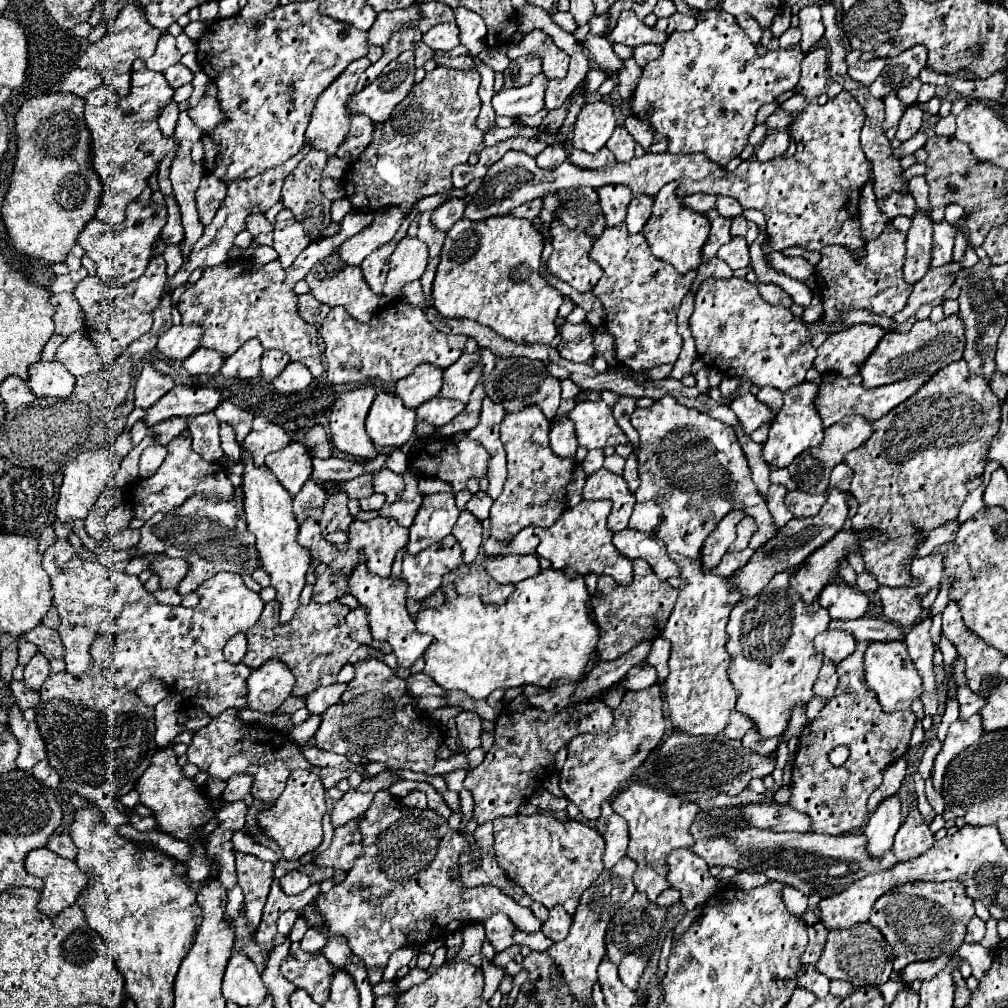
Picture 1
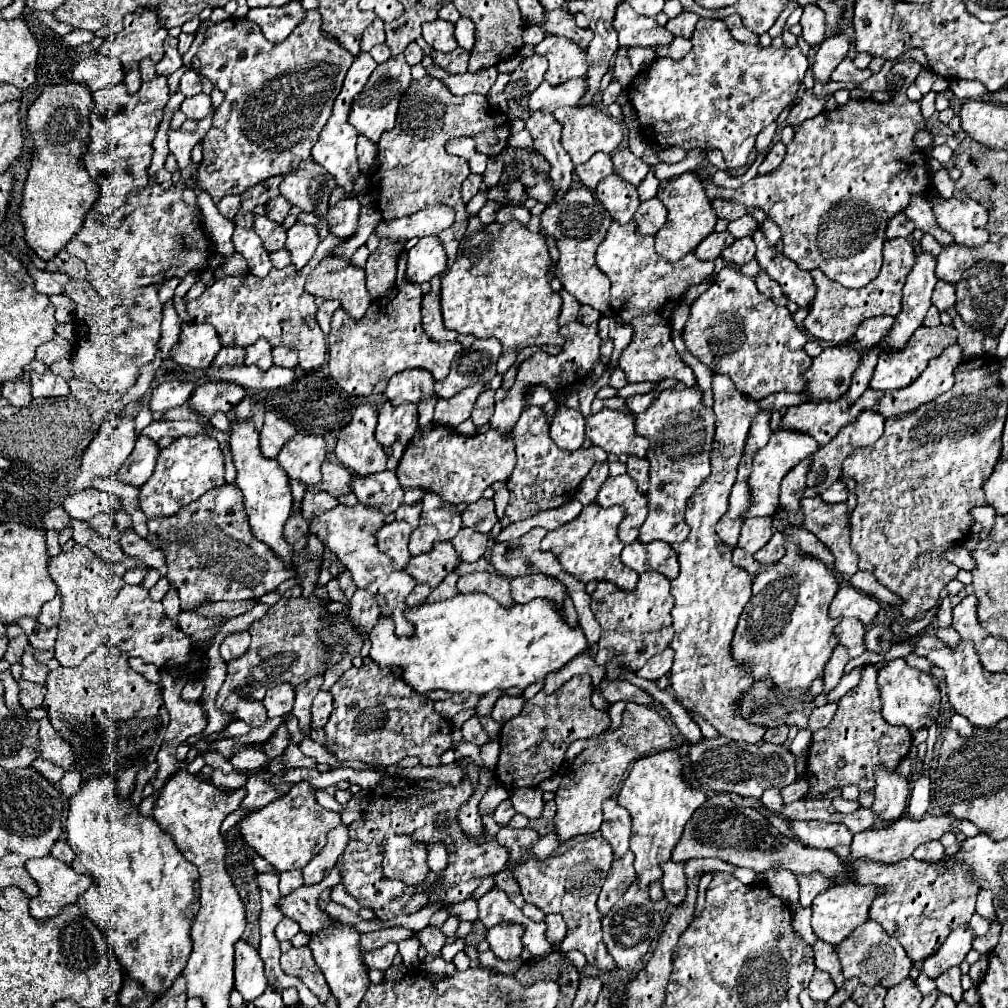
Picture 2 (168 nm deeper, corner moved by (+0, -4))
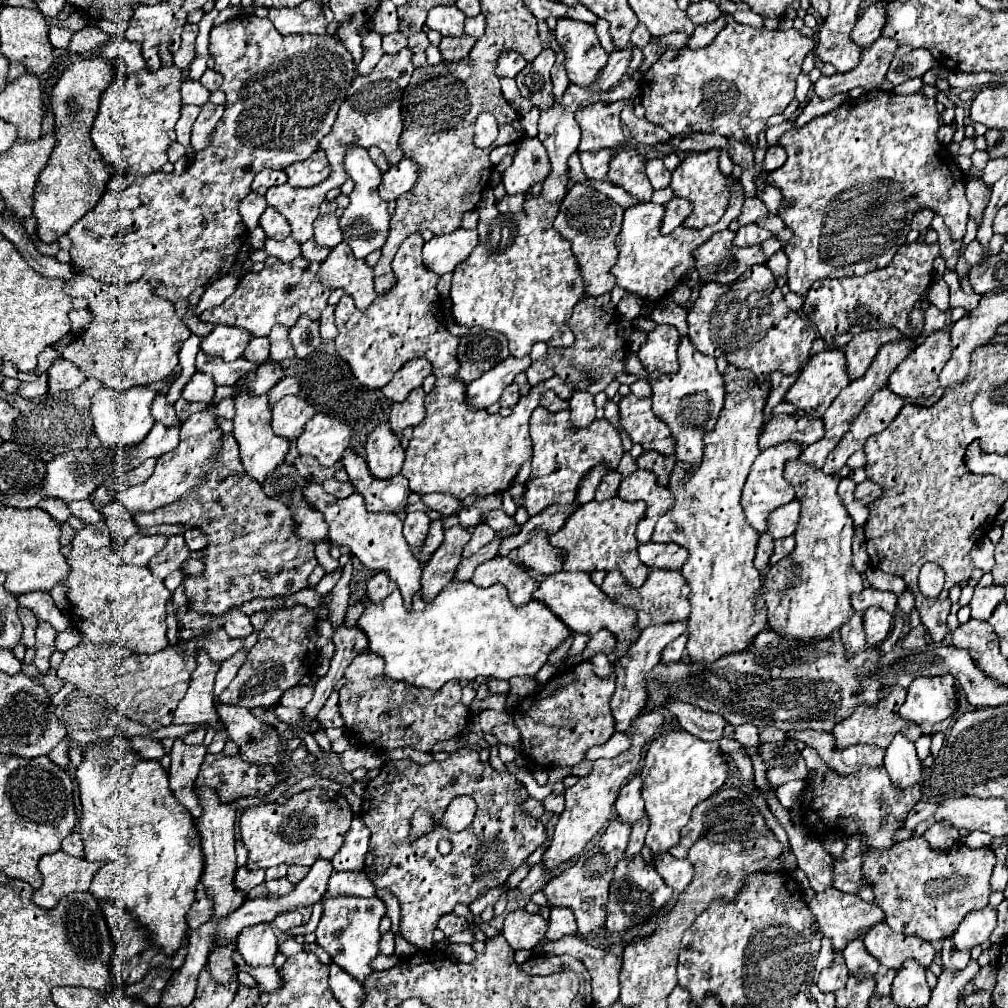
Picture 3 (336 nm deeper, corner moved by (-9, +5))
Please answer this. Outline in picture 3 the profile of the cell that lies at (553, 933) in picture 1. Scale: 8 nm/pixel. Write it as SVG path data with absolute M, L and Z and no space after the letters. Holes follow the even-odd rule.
M551 907L551 917L549 917L549 927L545 937L549 941L555 941L575 931L577 931L577 925L575 925L573 911L569 911L569 907Z

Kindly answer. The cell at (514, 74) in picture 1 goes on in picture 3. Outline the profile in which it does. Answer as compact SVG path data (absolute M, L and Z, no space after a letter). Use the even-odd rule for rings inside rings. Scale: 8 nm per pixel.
M543 49L533 61L529 61L515 77L523 99L529 99L533 107L545 111L553 105L549 71L555 63L555 51Z

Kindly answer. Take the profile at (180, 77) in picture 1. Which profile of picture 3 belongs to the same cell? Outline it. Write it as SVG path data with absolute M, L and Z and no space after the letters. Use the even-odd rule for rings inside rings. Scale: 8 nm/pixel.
M207 69L199 81L201 81L209 91L215 91L215 89L221 87L221 75L219 75L217 71L213 71L213 69Z

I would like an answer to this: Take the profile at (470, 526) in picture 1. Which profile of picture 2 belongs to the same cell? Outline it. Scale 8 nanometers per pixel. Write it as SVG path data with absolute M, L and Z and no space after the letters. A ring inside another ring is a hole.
M462 528L450 542L454 544L462 562L476 562L486 554L488 534L480 534L472 528Z

